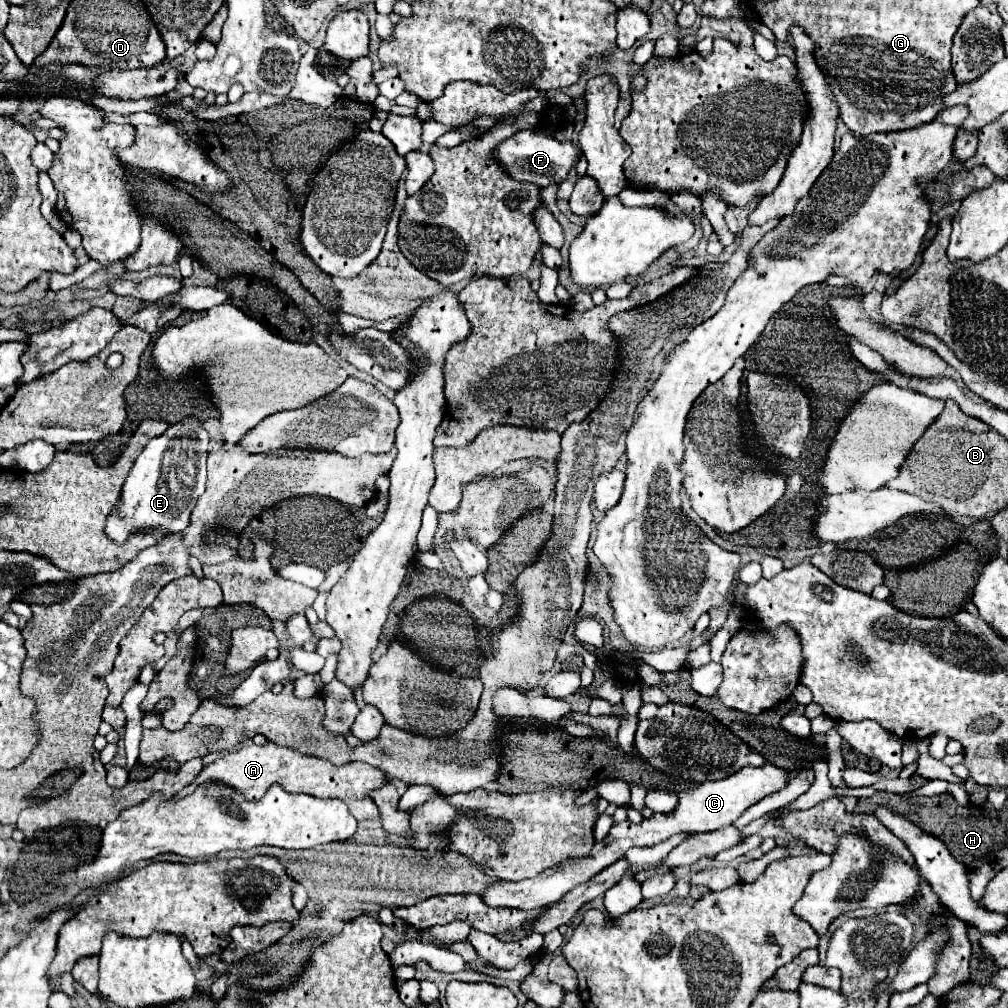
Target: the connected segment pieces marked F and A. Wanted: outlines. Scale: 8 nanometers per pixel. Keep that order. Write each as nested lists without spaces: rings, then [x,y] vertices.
[[[523,130],[517,136],[511,136],[505,142],[501,142],[497,146],[495,156],[515,180],[533,182],[545,188],[545,186],[561,184],[567,178],[573,164],[579,160],[581,152],[573,142],[559,142],[555,136],[545,134],[543,130]]]
[[[267,742],[265,746],[255,746],[255,744],[243,746],[237,752],[231,752],[227,756],[207,764],[197,774],[197,778],[189,786],[179,790],[173,798],[189,796],[191,792],[195,792],[197,786],[201,786],[205,782],[221,782],[225,786],[231,786],[237,792],[241,792],[247,800],[259,800],[273,784],[279,784],[287,792],[299,792],[299,794],[309,794],[309,796],[317,796],[317,798],[339,798],[339,800],[345,800],[345,804],[349,804],[349,812],[355,816],[355,820],[367,820],[367,818],[379,818],[379,810],[377,810],[375,802],[367,796],[367,792],[383,786],[385,778],[383,778],[381,770],[377,770],[365,762],[349,762],[349,764],[337,768],[323,758],[305,756],[291,748]]]

